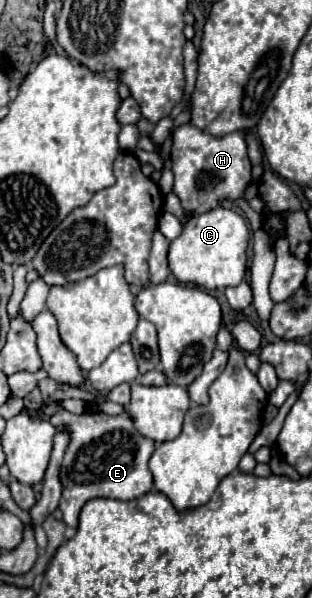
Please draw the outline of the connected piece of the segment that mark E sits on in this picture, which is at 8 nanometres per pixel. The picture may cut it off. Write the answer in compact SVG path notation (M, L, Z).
M60 407L50 417L50 423L58 431L66 429L70 435L70 443L60 467L60 481L64 491L58 505L68 527L78 525L78 513L82 505L92 497L132 501L152 491L152 473L148 469L148 459L154 453L154 441L142 437L136 431L126 411L120 415L106 415L100 411L86 411L82 415L76 415Z

